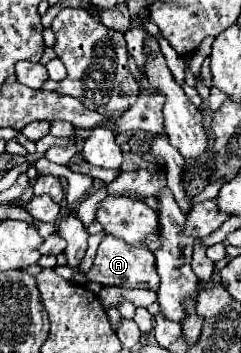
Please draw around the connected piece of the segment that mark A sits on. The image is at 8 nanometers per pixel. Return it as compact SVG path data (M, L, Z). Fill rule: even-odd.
M110 234L104 236L98 254L94 258L94 264L88 272L80 272L84 282L96 282L102 286L122 286L122 288L150 288L150 290L158 290L160 278L156 274L156 266L154 266L154 254L146 248L146 246L138 246L138 244L126 244L120 238L114 238Z

